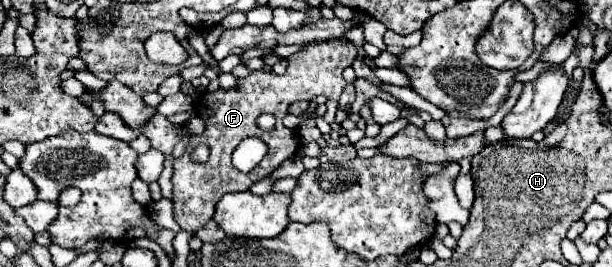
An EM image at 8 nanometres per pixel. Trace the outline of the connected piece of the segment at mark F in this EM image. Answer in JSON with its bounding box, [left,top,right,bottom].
[173,39,359,233]

